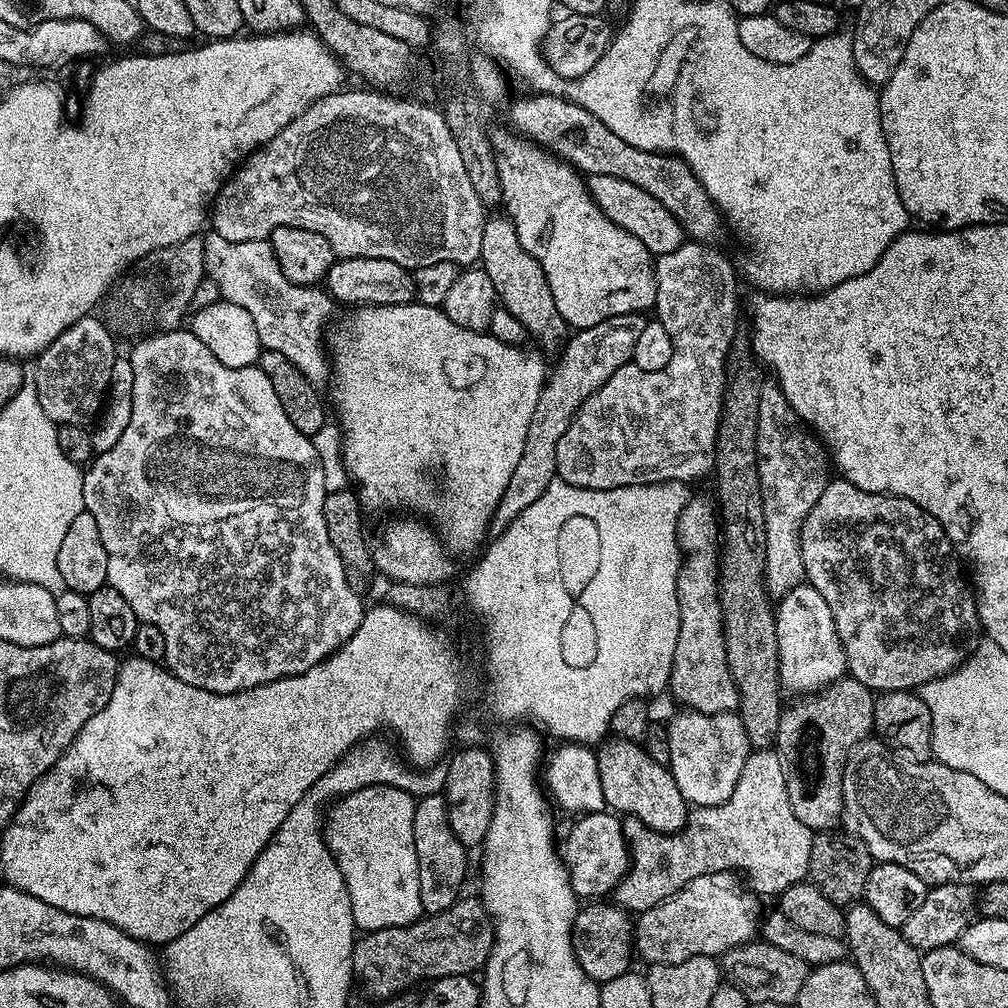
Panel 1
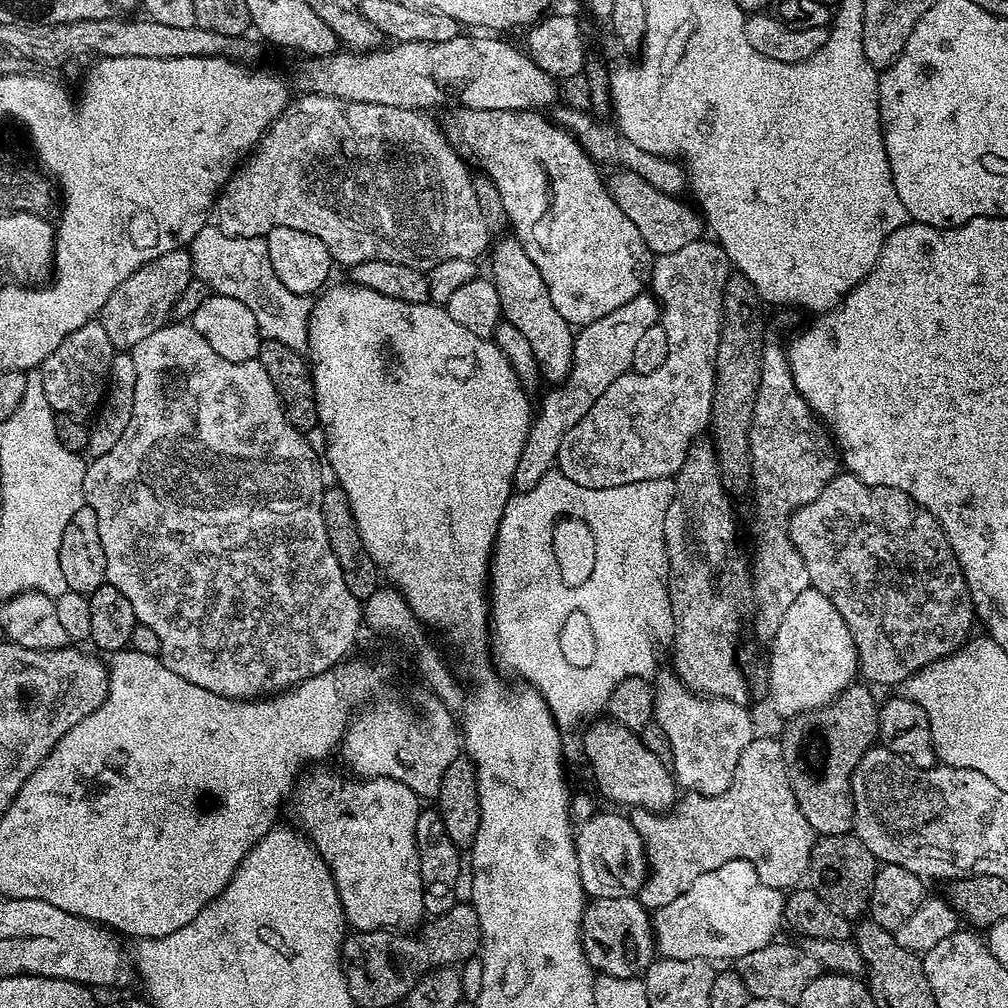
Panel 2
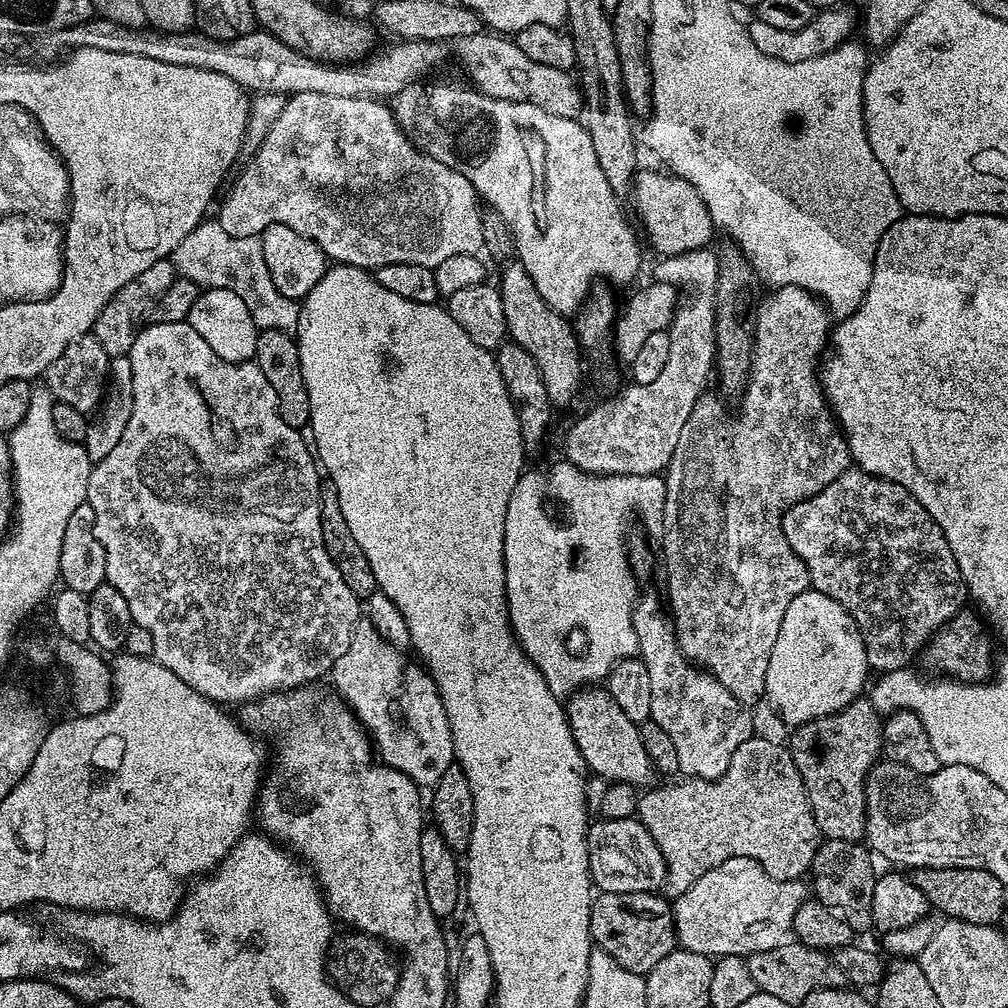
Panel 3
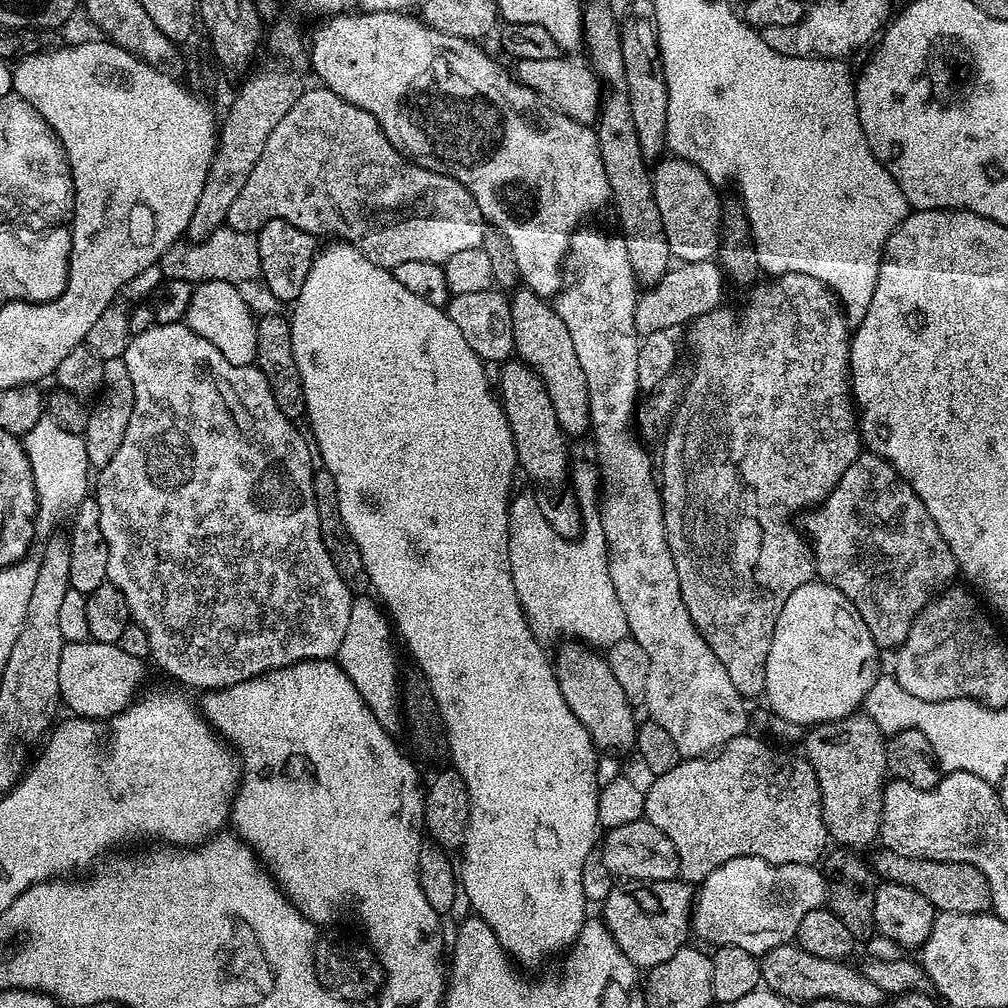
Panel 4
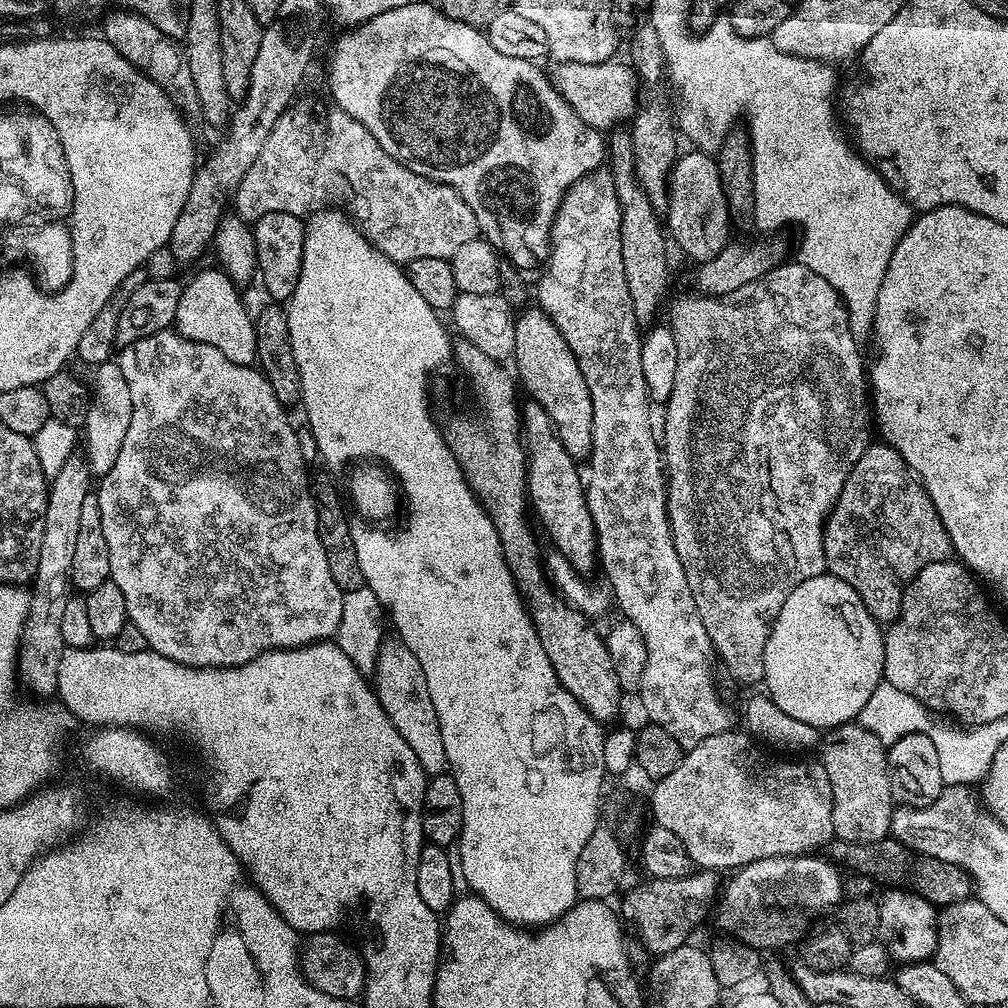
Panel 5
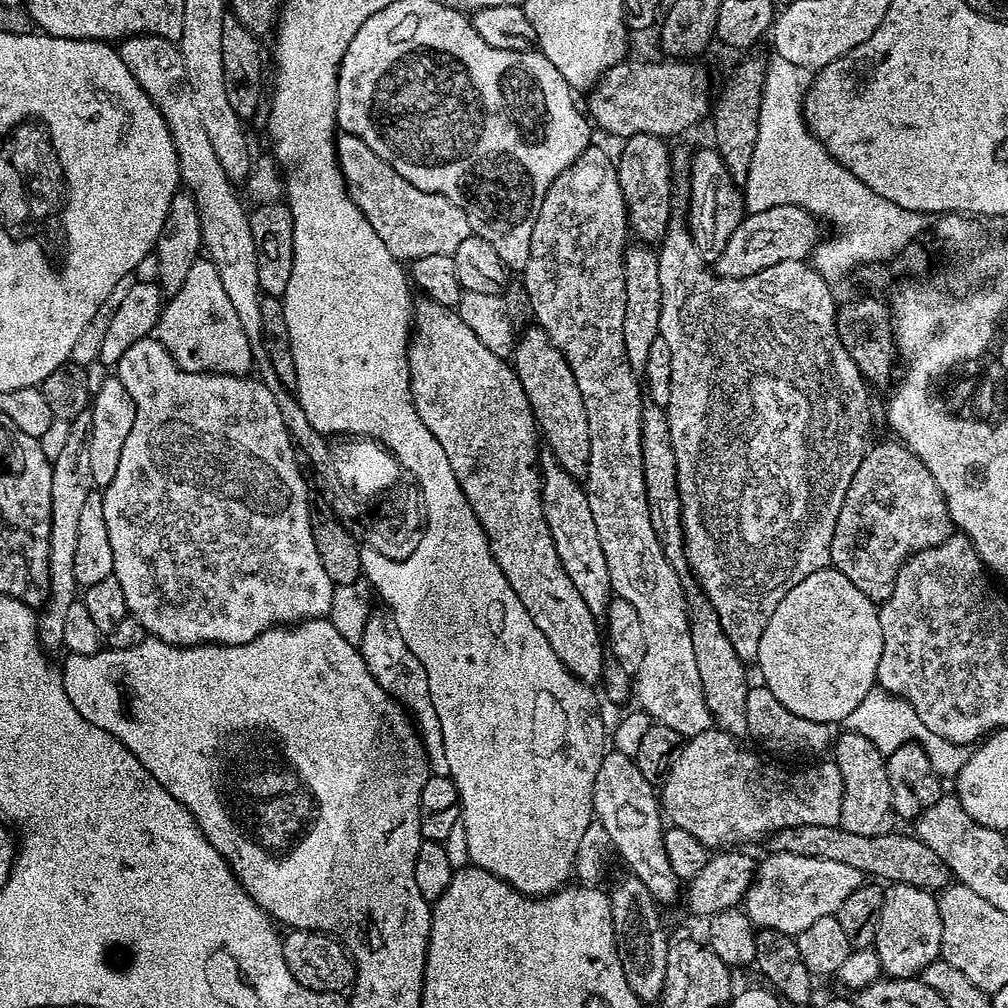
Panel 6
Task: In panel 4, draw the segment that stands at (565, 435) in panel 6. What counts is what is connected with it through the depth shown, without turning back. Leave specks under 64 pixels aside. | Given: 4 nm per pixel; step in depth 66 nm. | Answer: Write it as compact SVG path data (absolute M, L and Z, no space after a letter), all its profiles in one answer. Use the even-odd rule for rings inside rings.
M523 286L511 293L510 322L516 343L515 355L530 365L542 380L542 386L546 386L550 406L554 406L554 414L558 414L560 429L569 437L587 433L592 419L588 413L586 373L578 363L578 353L570 339L570 330L566 330L566 322L558 318L555 307L545 297Z

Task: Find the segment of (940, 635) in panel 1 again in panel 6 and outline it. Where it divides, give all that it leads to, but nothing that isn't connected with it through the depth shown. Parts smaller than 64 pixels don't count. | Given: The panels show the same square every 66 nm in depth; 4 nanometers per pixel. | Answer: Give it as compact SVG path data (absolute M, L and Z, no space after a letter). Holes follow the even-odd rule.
M889 438L881 444L873 443L862 458L846 498L842 498L842 510L838 510L838 523L834 526L834 538L830 542L831 567L837 568L866 598L873 602L883 602L890 598L898 570L916 552L930 546L938 546L953 535L954 525L944 495L934 482L934 474L926 470L924 463L905 444Z

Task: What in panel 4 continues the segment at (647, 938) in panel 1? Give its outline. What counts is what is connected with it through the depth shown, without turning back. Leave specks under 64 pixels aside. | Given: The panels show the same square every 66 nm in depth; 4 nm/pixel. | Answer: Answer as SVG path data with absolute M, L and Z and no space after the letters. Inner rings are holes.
M757 856L722 862L698 885L692 906L691 931L716 948L738 946L757 958L795 941L798 926L810 910L823 908L828 885L823 871L810 864L771 864Z

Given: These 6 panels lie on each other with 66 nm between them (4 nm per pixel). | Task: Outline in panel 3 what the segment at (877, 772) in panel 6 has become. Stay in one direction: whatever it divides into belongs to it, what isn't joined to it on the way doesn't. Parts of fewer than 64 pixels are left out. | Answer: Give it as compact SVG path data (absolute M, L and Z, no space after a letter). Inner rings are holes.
M857 698L834 714L795 725L793 732L796 733L793 734L792 741L787 741L786 747L794 758L794 766L798 766L798 774L802 774L812 817L820 828L821 837L829 840L863 841L866 830L864 784L868 781L872 765L881 759L884 747L881 713L874 710L871 699Z

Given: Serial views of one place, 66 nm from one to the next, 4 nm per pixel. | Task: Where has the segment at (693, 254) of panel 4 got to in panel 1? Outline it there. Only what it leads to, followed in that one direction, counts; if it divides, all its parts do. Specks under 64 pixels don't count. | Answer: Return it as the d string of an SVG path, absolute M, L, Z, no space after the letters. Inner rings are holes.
M589 176L586 183L588 193L591 194L594 203L606 214L606 218L622 226L622 230L634 234L634 238L641 240L653 257L666 254L670 250L678 250L678 246L686 243L686 233L680 225L680 220L674 218L674 214L670 214L670 210L666 210L666 206L658 198L634 186L634 182L609 176Z

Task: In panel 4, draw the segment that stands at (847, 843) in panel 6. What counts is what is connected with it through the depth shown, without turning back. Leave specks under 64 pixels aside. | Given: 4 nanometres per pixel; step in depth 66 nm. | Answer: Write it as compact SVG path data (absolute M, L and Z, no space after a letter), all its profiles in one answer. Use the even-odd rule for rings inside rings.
M884 848L872 858L872 865L877 877L887 883L909 886L910 890L922 894L939 912L980 913L991 907L989 884L985 875L970 863L910 858Z

